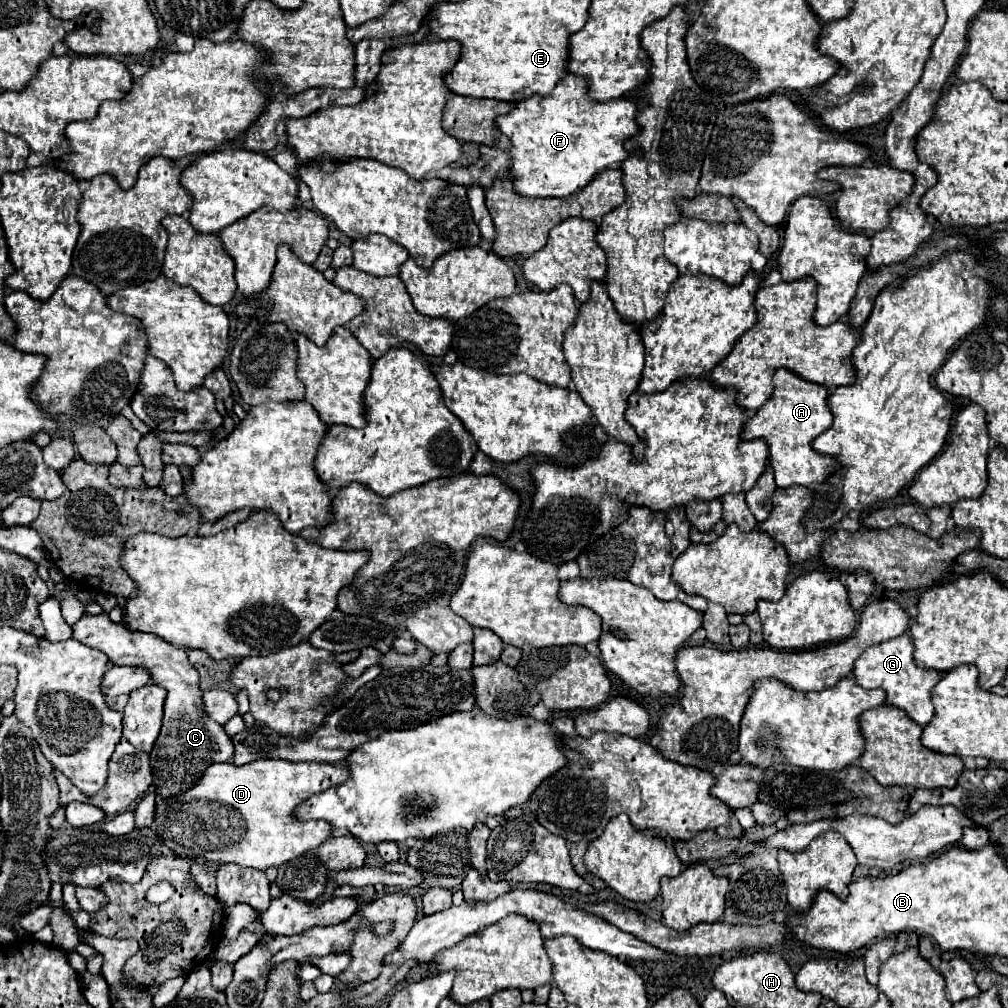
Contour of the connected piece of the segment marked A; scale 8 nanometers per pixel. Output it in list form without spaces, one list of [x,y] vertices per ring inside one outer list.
[[[779,369],[773,375],[775,391],[773,397],[757,409],[757,413],[745,423],[741,437],[743,439],[765,439],[769,445],[769,461],[775,471],[777,487],[793,487],[793,485],[811,485],[821,483],[833,471],[837,471],[837,461],[831,455],[821,455],[813,451],[811,443],[817,435],[827,431],[833,423],[833,415],[827,407],[829,389],[819,383],[809,383],[789,369]]]

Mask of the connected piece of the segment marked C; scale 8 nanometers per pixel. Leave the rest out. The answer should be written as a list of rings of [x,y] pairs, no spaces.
[[[107,613],[83,615],[73,625],[73,639],[85,643],[87,647],[103,651],[113,665],[147,669],[151,675],[151,681],[167,689],[163,727],[151,751],[153,785],[163,799],[169,799],[177,793],[187,791],[187,787],[193,787],[201,779],[203,769],[207,769],[209,765],[231,759],[233,743],[219,723],[215,723],[213,719],[207,719],[203,711],[201,691],[199,691],[199,673],[187,661],[187,655],[183,649],[173,647],[171,643],[165,643],[157,635],[129,631],[123,623],[113,623]]]

